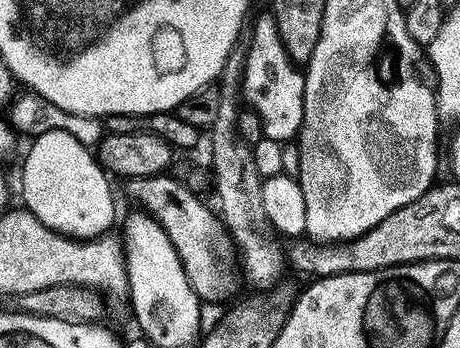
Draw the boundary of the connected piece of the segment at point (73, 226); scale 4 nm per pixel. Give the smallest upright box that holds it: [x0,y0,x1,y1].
[21,130,114,239]

